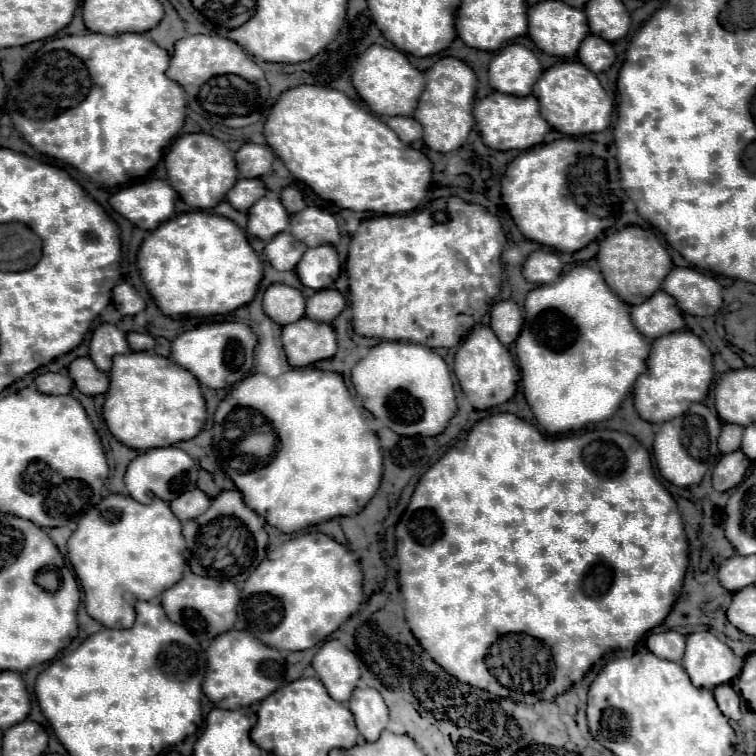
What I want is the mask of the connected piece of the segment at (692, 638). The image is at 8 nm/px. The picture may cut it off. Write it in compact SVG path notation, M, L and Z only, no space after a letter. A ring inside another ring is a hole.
M705 631L687 635L683 669L695 687L713 689L735 679L741 665L737 665L737 655L731 651L731 647L719 641L713 633Z

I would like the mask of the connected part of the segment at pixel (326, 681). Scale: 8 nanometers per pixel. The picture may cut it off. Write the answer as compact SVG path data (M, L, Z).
M337 639L325 641L315 653L311 665L335 701L339 703L349 701L349 695L353 693L361 677L357 667L357 657L353 655L353 651L349 651Z

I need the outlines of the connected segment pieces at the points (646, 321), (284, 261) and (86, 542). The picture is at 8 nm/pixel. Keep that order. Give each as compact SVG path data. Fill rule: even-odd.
M657 291L641 305L631 307L631 319L637 331L647 339L657 339L673 331L685 329L681 311L675 305L675 299L665 291Z
M283 231L281 235L275 235L265 245L265 257L267 261L279 269L279 271L291 271L299 263L301 255L307 251L305 243L295 239L289 231Z
M107 495L89 515L81 517L67 549L85 593L87 613L111 629L129 629L135 621L135 603L149 601L173 587L185 565L181 521L173 515L169 503L157 497L153 503L141 505L129 495Z

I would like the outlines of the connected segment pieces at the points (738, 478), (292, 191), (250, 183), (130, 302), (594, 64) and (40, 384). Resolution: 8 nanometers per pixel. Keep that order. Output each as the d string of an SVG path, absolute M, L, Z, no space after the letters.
M733 451L723 455L713 469L713 489L715 491L729 491L739 485L749 469L749 459L743 451Z
M285 187L285 189L281 191L281 203L283 203L283 207L285 207L291 215L293 215L293 213L299 213L301 209L305 209L305 201L303 201L299 189L295 189L295 187Z
M239 179L233 191L229 191L227 201L239 211L247 211L253 203L257 203L257 199L265 195L267 195L267 189L261 183L261 179Z
M129 283L115 285L111 295L113 295L113 305L121 315L137 315L145 309L143 297Z
M587 35L579 47L577 57L581 63L585 63L585 67L589 67L589 71L603 73L613 65L615 51L605 39L597 35Z
M41 373L35 377L35 387L41 393L49 393L49 395L65 395L71 391L73 381L65 375L59 373Z

